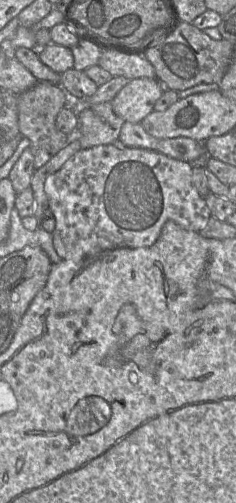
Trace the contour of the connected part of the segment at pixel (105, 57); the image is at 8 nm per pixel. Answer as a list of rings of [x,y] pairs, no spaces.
[[[103,50],[98,66],[108,71],[112,76],[122,76],[128,80],[142,77],[156,78],[153,65],[140,55]]]

